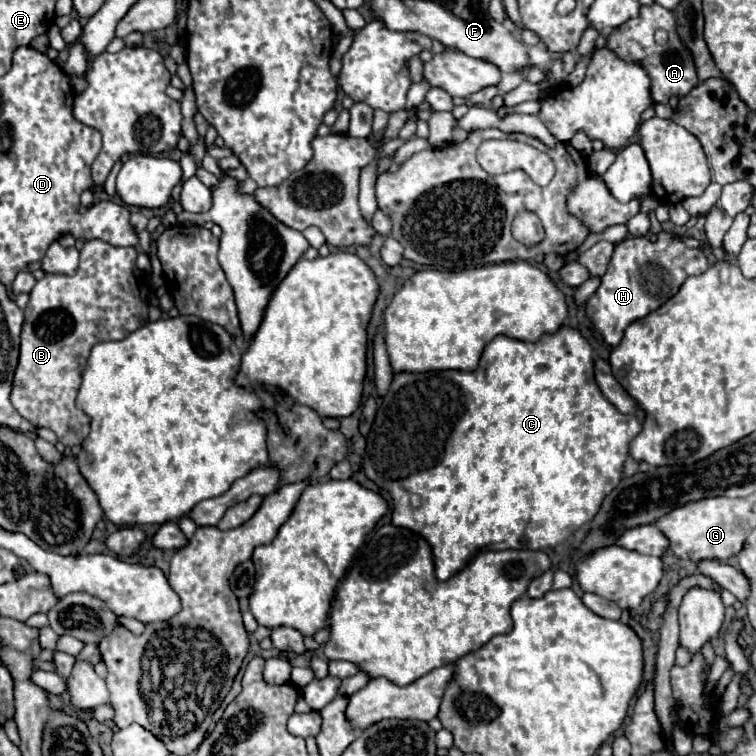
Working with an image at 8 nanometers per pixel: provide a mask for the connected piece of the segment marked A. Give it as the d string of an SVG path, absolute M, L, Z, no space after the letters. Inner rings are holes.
M653 4L653 6L641 6L641 12L637 18L631 18L629 22L625 22L623 26L619 26L617 30L613 30L607 38L607 46L623 60L627 62L639 62L641 66L645 66L645 70L651 76L651 96L655 102L663 102L667 104L671 96L685 96L687 92L691 92L697 84L697 68L693 62L691 52L683 46L679 34L677 34L677 18L671 10ZM663 28L669 34L669 42L667 46L659 46L653 38L653 34Z

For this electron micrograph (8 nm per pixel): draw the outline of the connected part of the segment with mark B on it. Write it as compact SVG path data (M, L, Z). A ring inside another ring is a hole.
M89 240L81 248L79 270L73 276L45 274L31 290L31 300L25 308L25 322L21 330L21 354L13 376L11 404L35 428L51 428L59 442L67 448L81 444L89 436L91 418L75 408L75 396L81 386L81 374L87 366L89 352L97 342L123 340L147 322L147 300L141 296L145 284L143 272L137 268L137 250L133 246L115 248L105 240Z

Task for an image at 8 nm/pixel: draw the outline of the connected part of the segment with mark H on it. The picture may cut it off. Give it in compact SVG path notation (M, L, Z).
M665 230L659 232L659 240L655 244L647 238L625 238L615 246L611 264L601 278L601 286L589 298L587 314L603 334L605 342L617 346L631 322L647 316L675 296L687 274L703 274L707 268L709 260L701 248L691 248L681 242L679 236Z

